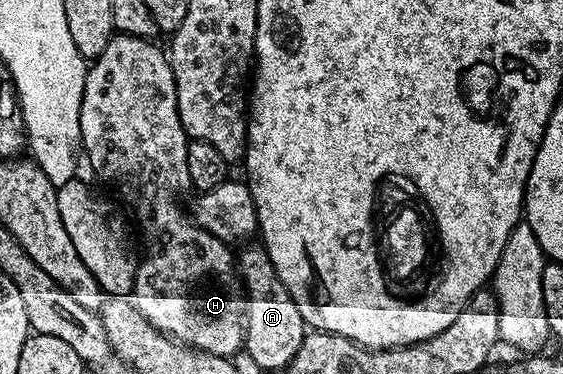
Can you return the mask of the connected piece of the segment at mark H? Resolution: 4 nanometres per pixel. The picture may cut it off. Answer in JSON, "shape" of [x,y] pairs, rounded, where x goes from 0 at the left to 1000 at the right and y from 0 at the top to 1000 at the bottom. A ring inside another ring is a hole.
{"shape":[[[201,91],[188,131],[181,131],[178,150],[155,182],[142,294],[142,393],[165,463],[181,487],[194,489],[242,572],[242,596],[256,636],[256,682],[252,671],[231,797],[252,848],[259,848],[286,896],[311,906],[314,917],[375,949],[412,955],[433,925],[433,829],[440,805],[416,701],[414,663],[353,607],[336,556],[320,545],[320,529],[343,508],[330,452],[330,398],[337,374],[316,313],[306,174],[297,144],[290,134],[284,139],[274,118],[268,102]]]}

